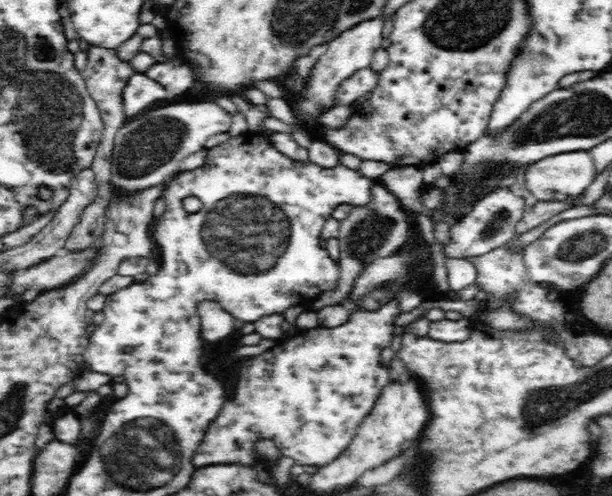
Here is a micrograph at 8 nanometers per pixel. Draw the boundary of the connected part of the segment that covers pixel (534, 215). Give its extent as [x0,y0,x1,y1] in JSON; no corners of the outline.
[517,192,584,235]

